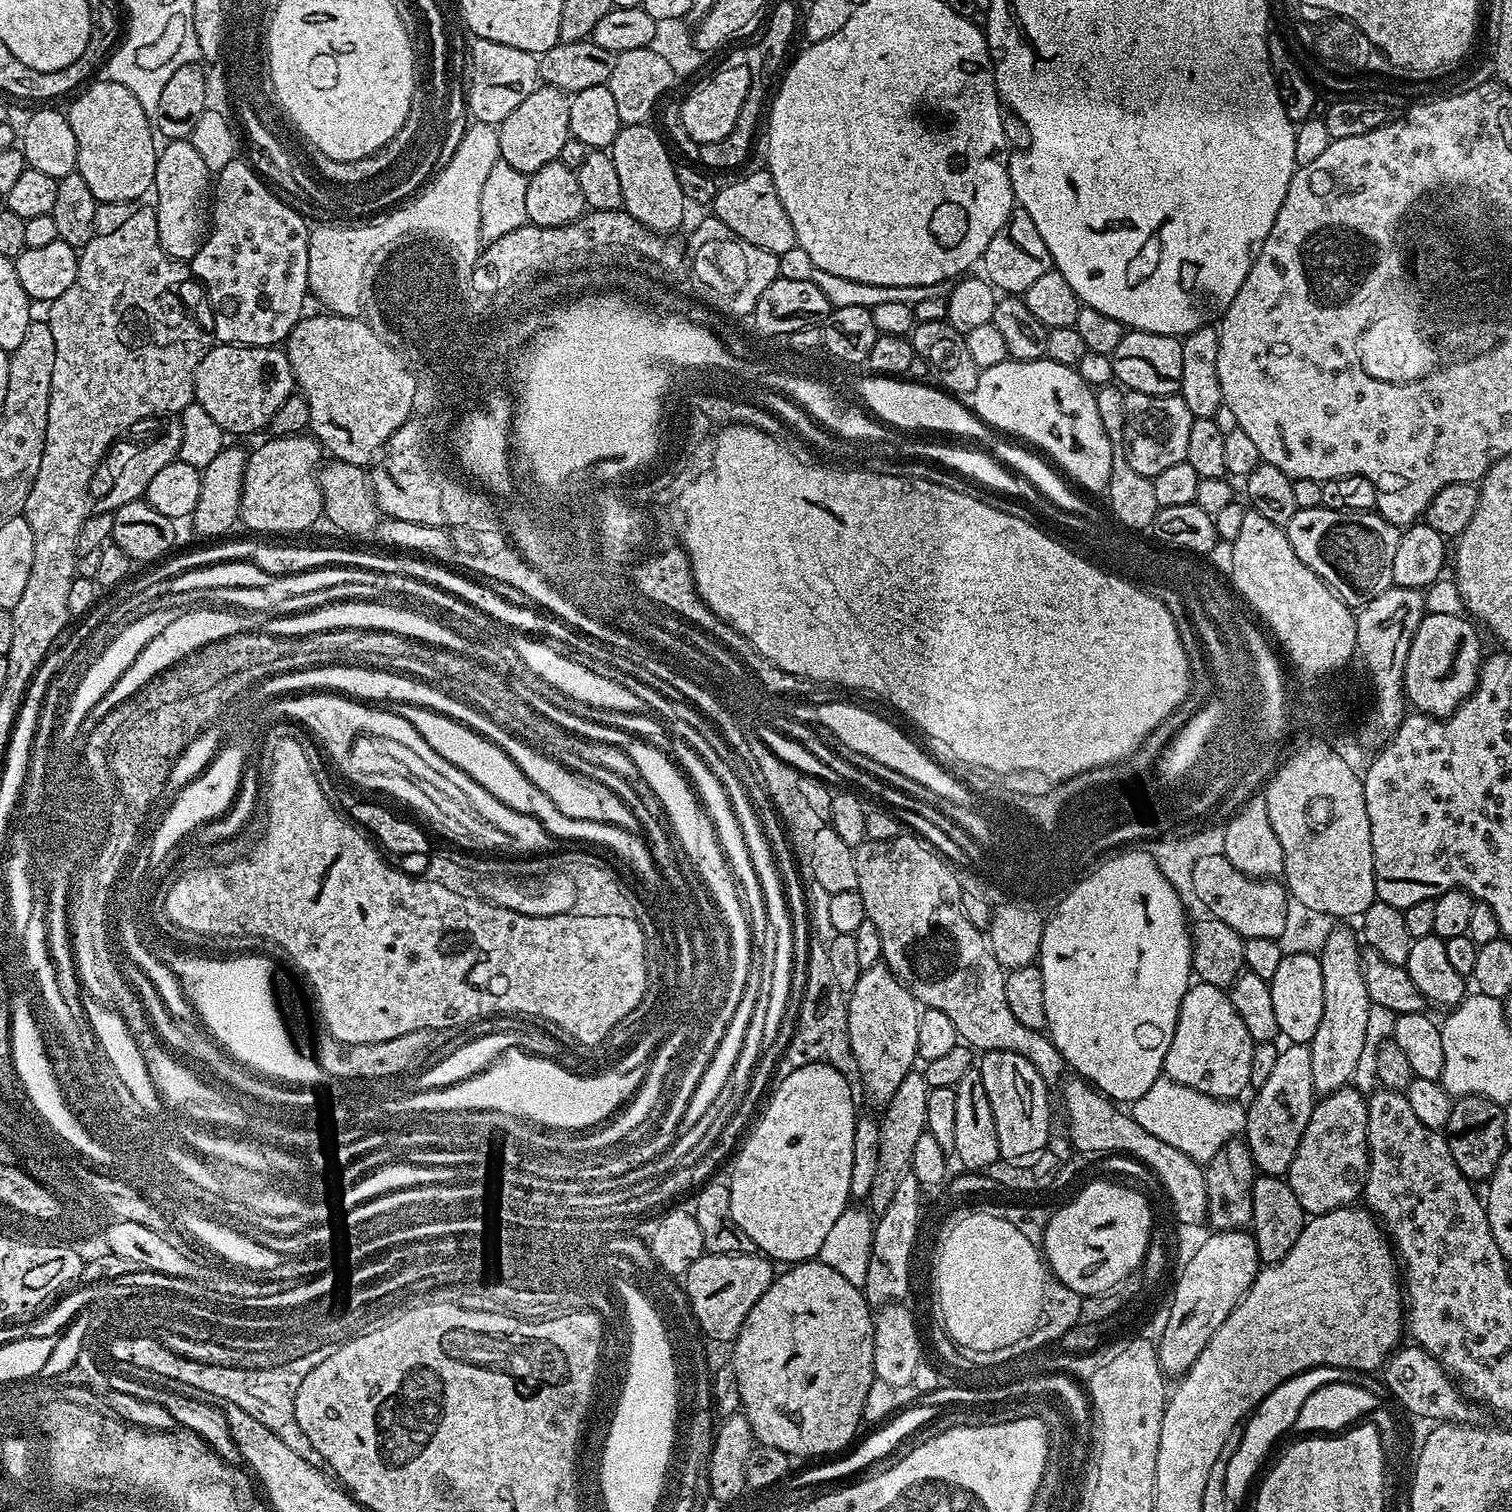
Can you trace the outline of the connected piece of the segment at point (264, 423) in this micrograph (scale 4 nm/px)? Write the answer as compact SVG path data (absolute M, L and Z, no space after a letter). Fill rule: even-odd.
M217 343L215 346L208 349L207 354L202 358L202 362L196 371L194 378L194 386L196 387L196 395L194 397L195 403L202 406L202 410L206 410L206 414L210 414L210 418L214 418L214 422L218 422L218 426L226 434L232 432L236 436L248 436L251 432L256 432L259 428L267 429L271 425L274 414L278 410L278 406L282 406L282 402L286 402L289 396L294 392L294 377L292 374L292 367L288 361L288 353L283 347L273 346L270 348L245 348L239 344L221 344Z

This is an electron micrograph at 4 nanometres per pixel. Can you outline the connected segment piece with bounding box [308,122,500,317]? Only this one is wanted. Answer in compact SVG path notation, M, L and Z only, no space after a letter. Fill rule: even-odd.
M472 122L467 125L460 145L454 150L453 156L442 164L442 167L427 181L422 188L406 200L398 203L391 210L385 211L379 218L371 222L360 222L354 227L343 228L340 222L320 224L308 233L308 291L317 296L325 304L329 313L338 316L359 317L364 308L364 296L369 295L367 288L368 276L371 274L376 260L394 245L403 233L408 231L428 233L428 236L440 237L444 243L453 246L449 256L457 257L457 267L465 271L471 267L472 260L479 257L482 251L482 233L480 230L480 203L482 202L482 186L490 170L494 170L496 161L500 159L498 146L499 131L493 125Z

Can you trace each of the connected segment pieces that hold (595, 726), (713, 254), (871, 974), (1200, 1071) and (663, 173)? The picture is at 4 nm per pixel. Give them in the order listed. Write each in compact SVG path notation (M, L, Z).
M533 695L530 703L538 714L542 714L543 718L548 718L550 722L554 722L555 726L571 729L582 739L615 744L617 747L623 748L630 761L634 762L634 766L637 767L639 779L644 779L646 788L657 796L660 803L659 811L665 817L668 815L668 818L666 817L667 827L670 829L683 859L685 861L688 859L692 864L703 864L706 868L710 867L711 864L723 865L725 863L724 851L720 845L718 834L712 825L712 819L708 816L704 805L701 804L700 797L696 795L689 777L681 771L677 761L675 764L667 756L669 753L665 749L656 748L653 744L647 744L639 736L632 736L629 732L615 729L614 726L600 725L598 722L586 721L585 718L577 718L575 714L570 714L569 711L554 706L553 703L546 701L542 697Z
M708 214L705 220L697 222L686 243L686 256L690 261L691 279L705 288L703 299L728 318L751 317L758 306L758 298L762 298L762 290L766 290L766 286L780 275L779 256L770 254L770 250L750 246L750 242L738 238L738 234L734 234L734 230L714 214Z
M881 962L861 971L848 996L848 1029L850 1055L860 1067L864 1088L879 1102L887 1102L898 1090L902 1078L917 1063L918 1024L921 1009L908 987Z
M1193 983L1178 1010L1178 1026L1174 1026L1174 1038L1170 1050L1166 1050L1163 1075L1219 1100L1243 1097L1243 1092L1250 1088L1253 1043L1250 1030L1238 1018L1228 992L1218 986Z
M647 123L623 125L608 151L612 156L614 168L617 171L618 182L621 183L624 210L653 232L657 234L670 234L672 230L681 224L684 218L686 201L682 194L681 186L678 183L675 161L671 160L661 136L651 126Z

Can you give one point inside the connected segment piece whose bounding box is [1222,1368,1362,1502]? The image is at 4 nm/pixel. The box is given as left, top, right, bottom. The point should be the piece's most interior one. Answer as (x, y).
(1277, 1413)

